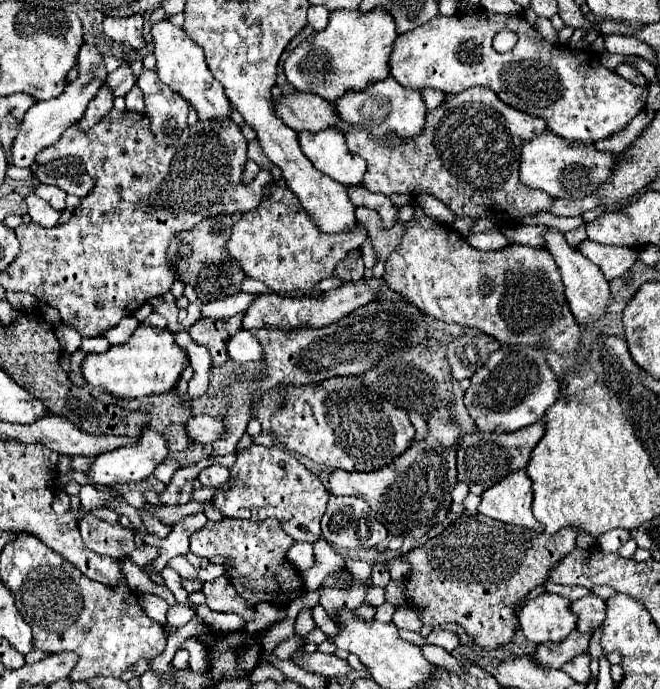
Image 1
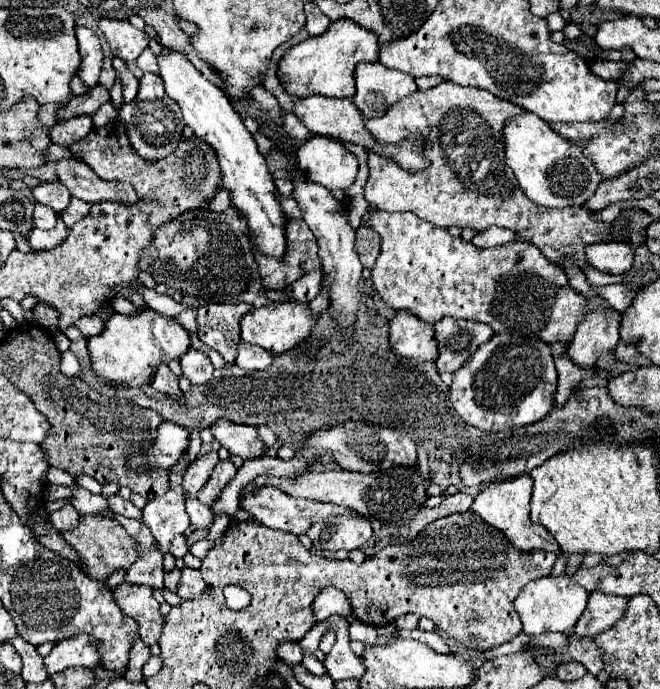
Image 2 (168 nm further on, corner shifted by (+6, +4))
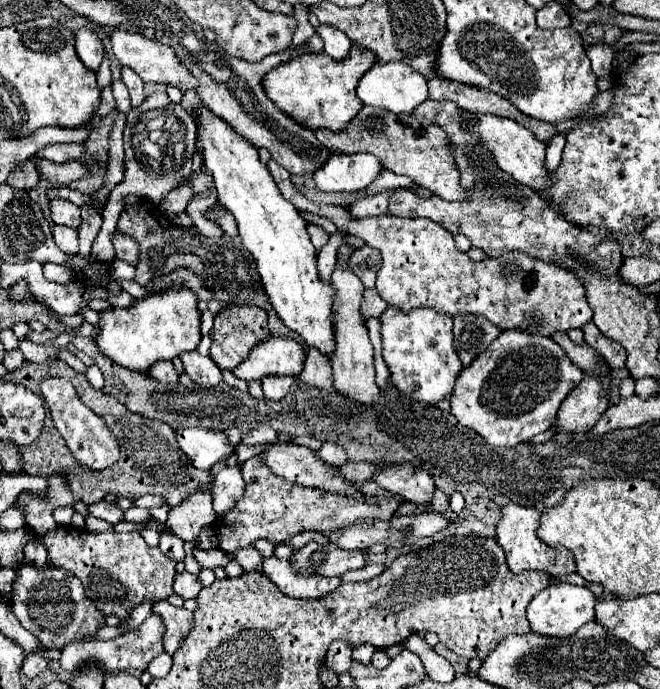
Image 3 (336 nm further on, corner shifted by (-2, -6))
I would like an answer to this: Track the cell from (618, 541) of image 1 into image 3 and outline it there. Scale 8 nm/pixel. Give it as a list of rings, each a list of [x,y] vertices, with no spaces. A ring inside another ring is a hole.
[[[556,583],[540,591],[528,605],[526,617],[530,621],[530,629],[538,635],[548,637],[570,637],[574,631],[578,631],[582,625],[594,621],[594,607],[598,603],[598,597],[588,587],[578,587],[572,583]]]

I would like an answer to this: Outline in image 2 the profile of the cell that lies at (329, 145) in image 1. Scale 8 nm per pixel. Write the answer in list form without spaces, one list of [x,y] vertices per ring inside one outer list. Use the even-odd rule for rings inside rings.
[[[328,137],[308,139],[298,147],[298,165],[306,179],[326,189],[346,191],[358,173],[358,157]]]

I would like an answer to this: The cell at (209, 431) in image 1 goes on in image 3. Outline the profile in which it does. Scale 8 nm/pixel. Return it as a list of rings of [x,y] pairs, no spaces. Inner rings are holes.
[[[292,443],[268,445],[262,451],[262,457],[270,471],[290,483],[320,487],[344,495],[362,495],[348,481],[344,481],[330,465],[322,463],[316,451],[310,451],[306,447],[298,447]]]

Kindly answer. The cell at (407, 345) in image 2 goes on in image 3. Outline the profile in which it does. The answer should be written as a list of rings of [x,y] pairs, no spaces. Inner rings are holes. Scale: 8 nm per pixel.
[[[386,307],[382,319],[382,357],[390,369],[392,383],[416,401],[438,403],[452,393],[462,363],[452,345],[452,317],[428,307],[402,313],[396,307]]]

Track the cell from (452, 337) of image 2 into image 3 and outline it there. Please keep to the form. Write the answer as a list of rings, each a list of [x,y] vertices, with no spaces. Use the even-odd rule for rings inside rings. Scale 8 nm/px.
[[[456,315],[454,317],[454,349],[468,367],[486,347],[500,335],[500,329],[490,321],[476,315]]]

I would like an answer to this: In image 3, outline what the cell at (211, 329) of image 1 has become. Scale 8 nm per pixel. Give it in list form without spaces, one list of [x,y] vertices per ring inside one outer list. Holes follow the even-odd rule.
[[[224,307],[214,317],[214,327],[212,327],[212,333],[210,333],[210,337],[212,337],[210,355],[216,361],[216,365],[220,369],[238,367],[238,363],[242,363],[248,357],[250,349],[258,341],[264,341],[270,335],[266,323],[268,323],[268,315],[260,307]]]

